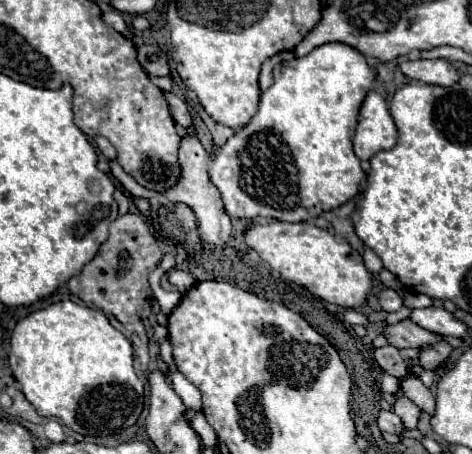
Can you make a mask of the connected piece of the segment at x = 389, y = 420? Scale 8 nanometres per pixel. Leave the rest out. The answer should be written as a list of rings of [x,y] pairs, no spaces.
[[[382,410],[380,416],[378,416],[378,428],[382,432],[396,432],[396,434],[400,434],[402,432],[402,422],[400,422],[400,418],[394,412]]]

